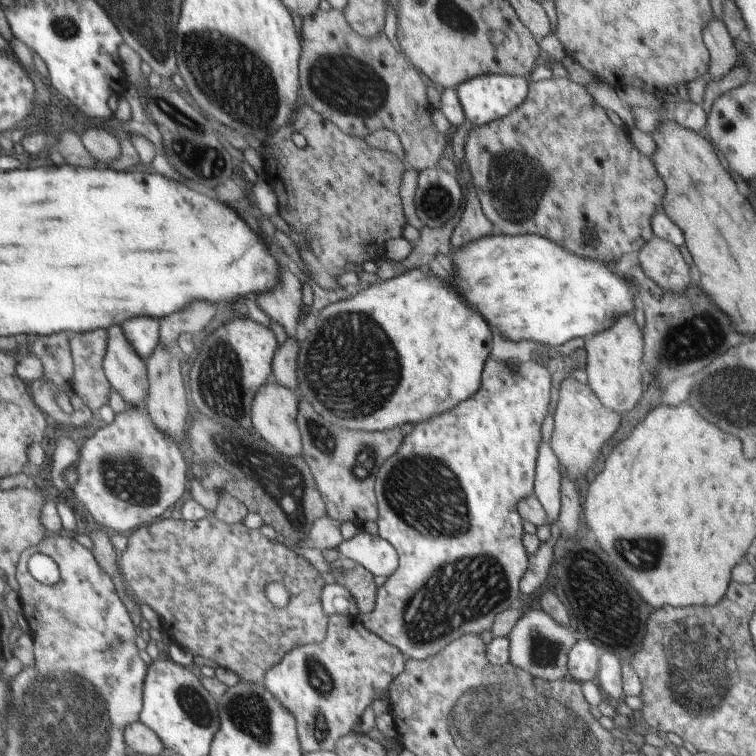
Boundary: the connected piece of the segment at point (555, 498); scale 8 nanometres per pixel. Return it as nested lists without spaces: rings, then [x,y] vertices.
[[[541,440],[537,444],[537,464],[535,464],[535,492],[533,493],[539,504],[546,511],[545,524],[536,527],[536,536],[540,542],[549,540],[549,526],[556,519],[556,512],[560,509],[559,500],[559,482],[561,482],[561,473],[559,473],[559,462],[551,450],[550,444]]]

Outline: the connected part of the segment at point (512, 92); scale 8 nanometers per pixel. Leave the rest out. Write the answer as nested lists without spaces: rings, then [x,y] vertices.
[[[487,74],[466,80],[455,88],[465,118],[472,125],[485,125],[494,122],[512,111],[517,104],[523,102],[527,82],[517,75]]]

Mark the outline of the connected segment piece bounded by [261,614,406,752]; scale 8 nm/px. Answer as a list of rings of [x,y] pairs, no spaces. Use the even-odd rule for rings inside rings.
[[[335,614],[329,616],[327,634],[319,644],[303,644],[303,646],[295,647],[291,651],[288,651],[287,654],[284,655],[284,658],[280,660],[279,664],[275,664],[273,668],[269,668],[265,675],[265,680],[262,680],[261,683],[293,714],[293,717],[296,718],[296,728],[299,734],[301,748],[305,752],[319,752],[321,750],[332,752],[335,750],[336,743],[339,742],[340,737],[350,734],[351,726],[359,720],[359,716],[361,716],[363,710],[365,710],[373,700],[379,699],[379,696],[383,696],[383,698],[387,696],[389,684],[392,683],[392,680],[395,679],[397,675],[400,675],[401,672],[404,671],[405,663],[404,653],[402,653],[396,645],[389,644],[388,641],[381,640],[381,637],[378,637],[376,633],[365,630],[365,628],[357,622],[357,617],[351,620],[351,618],[343,618],[343,616]]]

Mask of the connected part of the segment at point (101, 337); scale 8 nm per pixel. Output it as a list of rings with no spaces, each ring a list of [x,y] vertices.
[[[105,328],[75,333],[70,340],[75,365],[73,390],[95,416],[103,406],[109,404],[113,390],[104,367],[108,342],[108,329]]]

